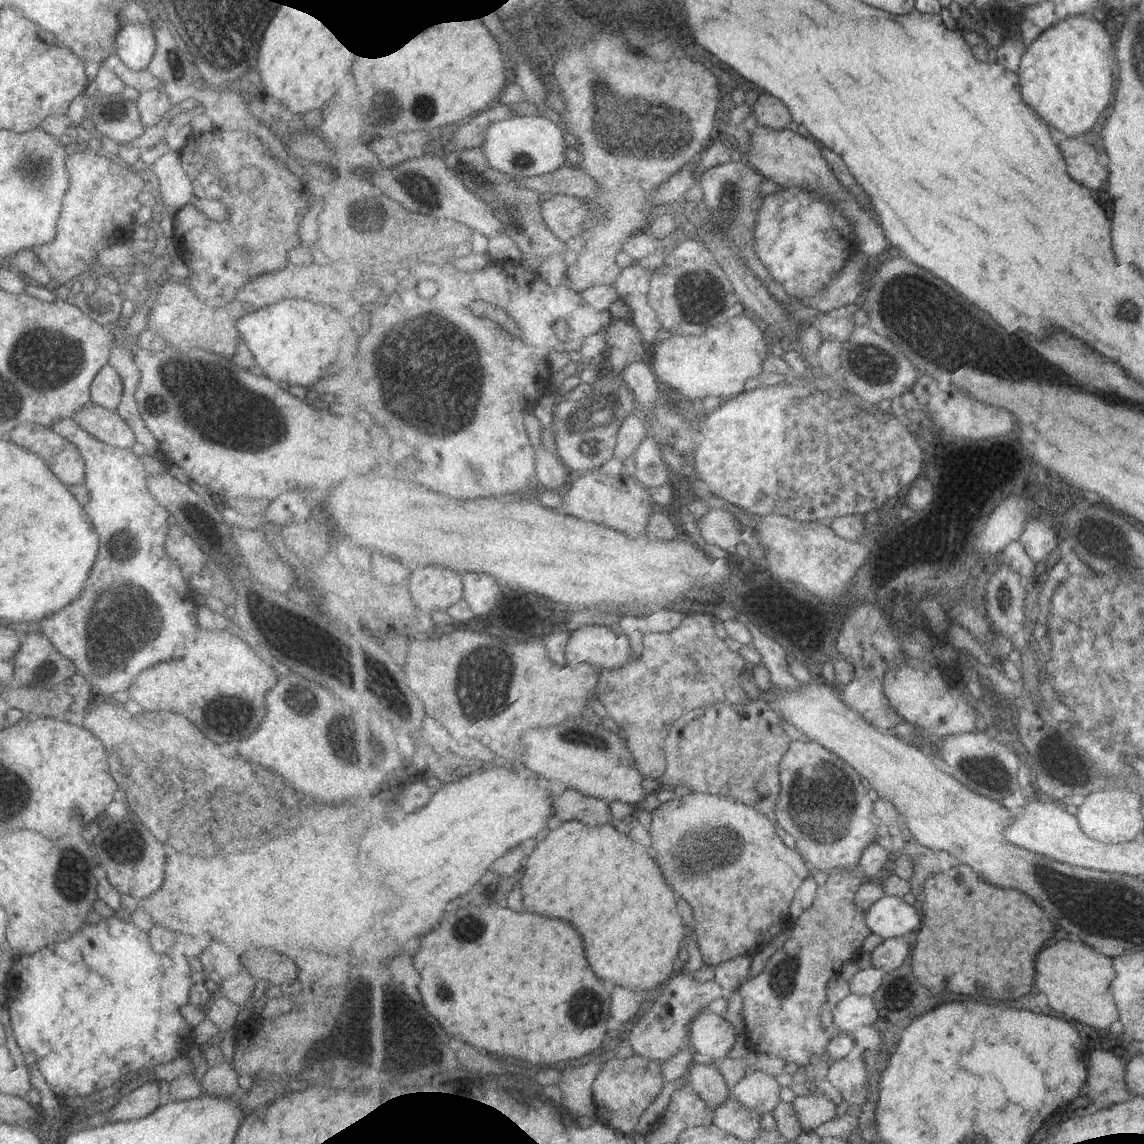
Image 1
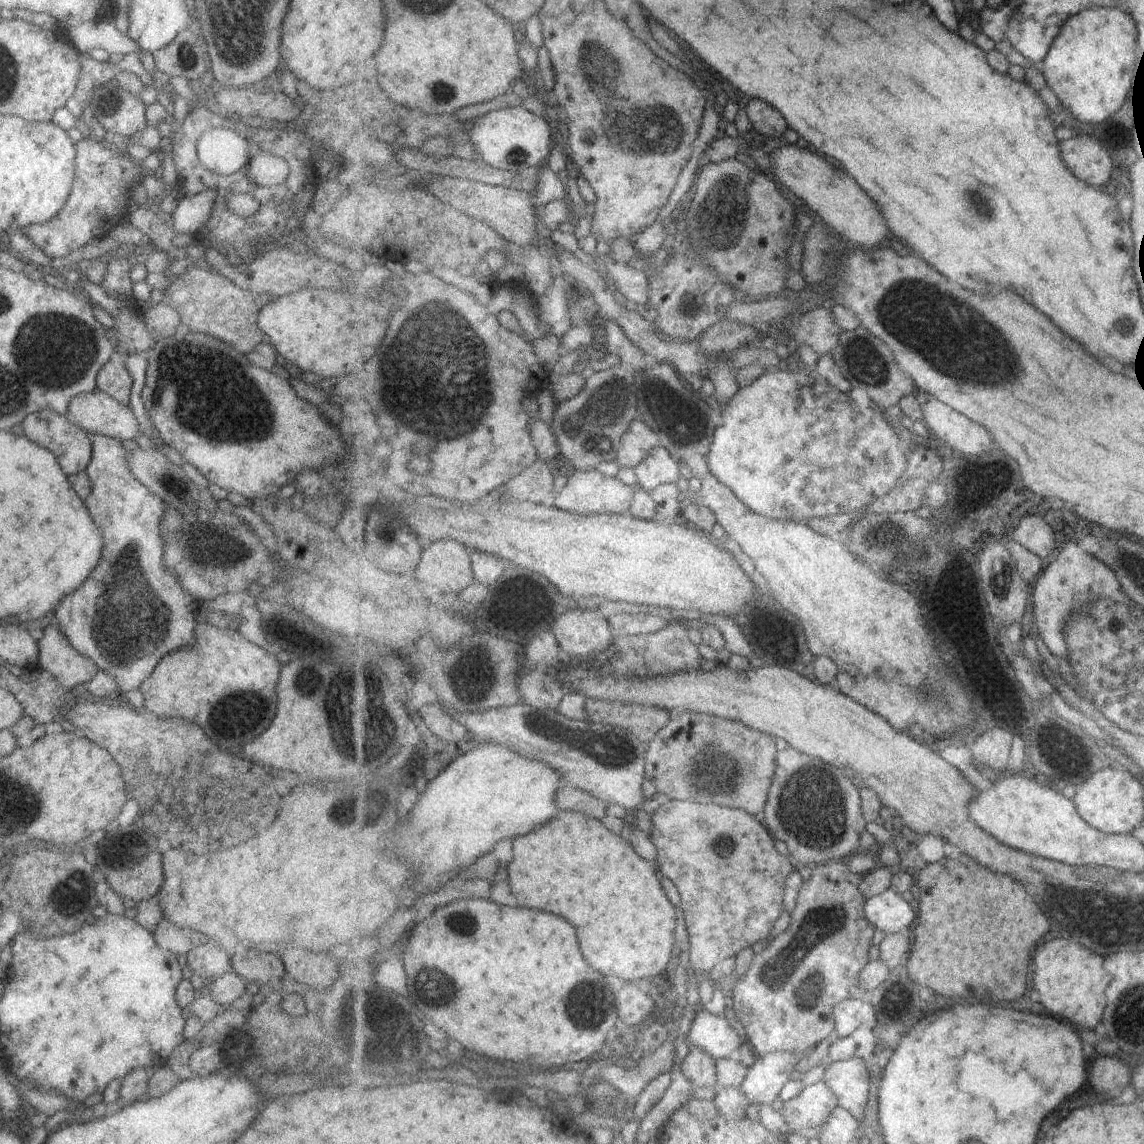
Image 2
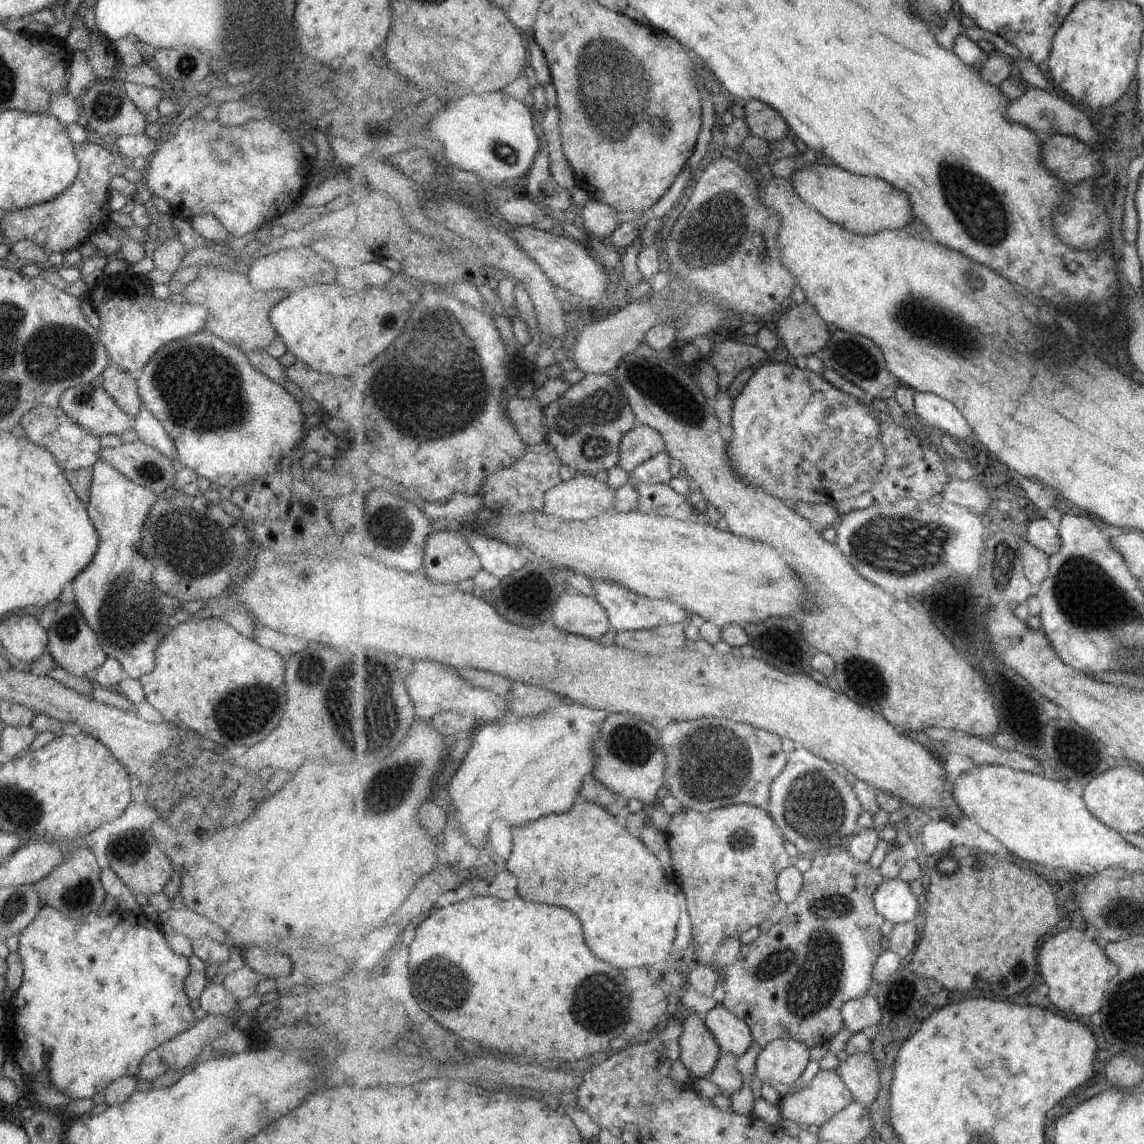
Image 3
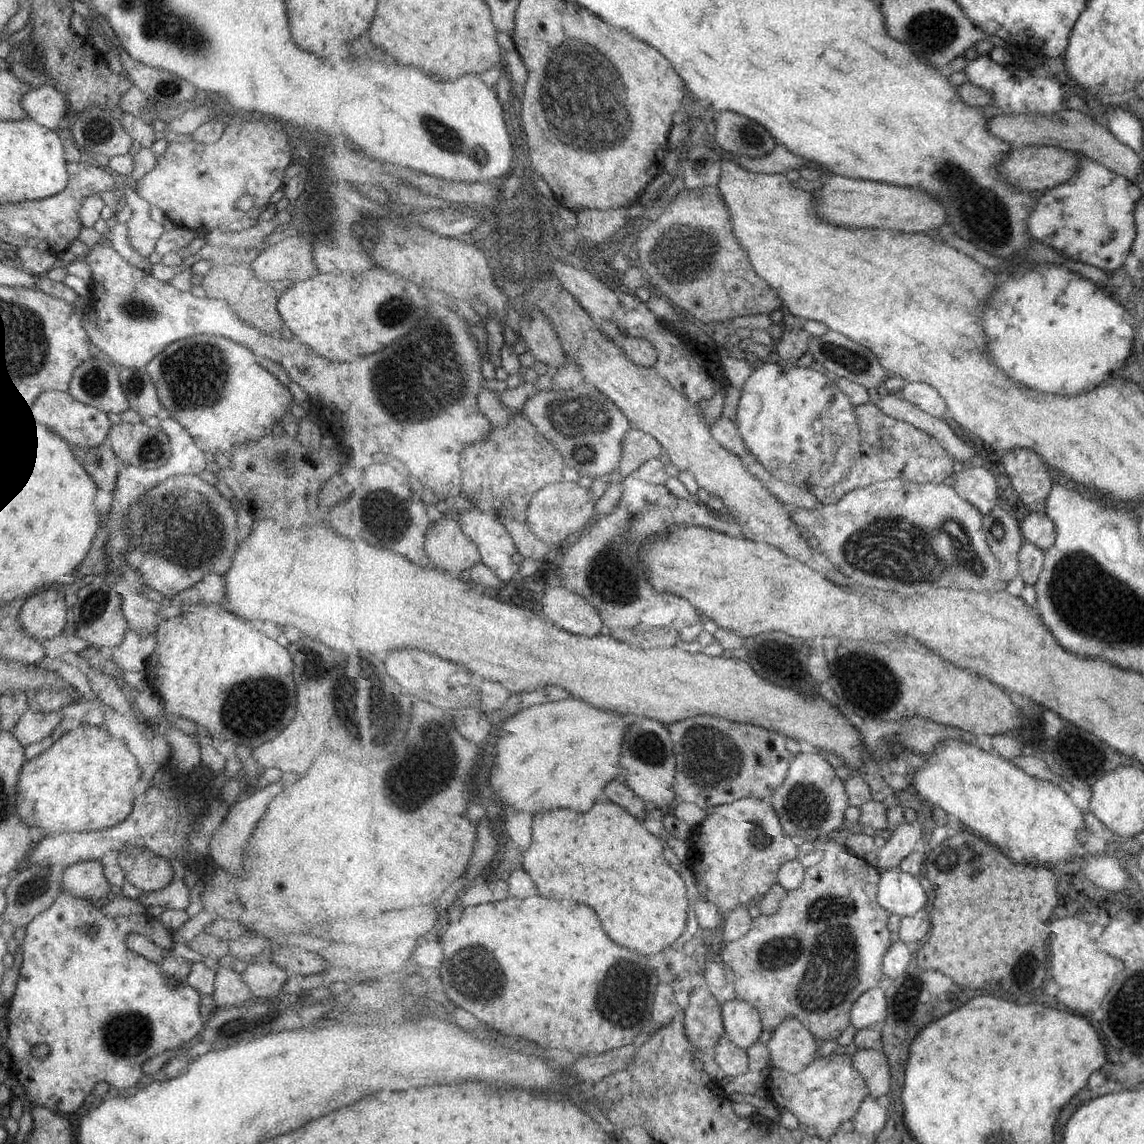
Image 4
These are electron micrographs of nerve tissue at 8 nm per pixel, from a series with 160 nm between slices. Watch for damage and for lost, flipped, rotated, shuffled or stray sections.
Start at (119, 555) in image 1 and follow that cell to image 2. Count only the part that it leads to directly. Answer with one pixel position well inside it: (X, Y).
(130, 612)

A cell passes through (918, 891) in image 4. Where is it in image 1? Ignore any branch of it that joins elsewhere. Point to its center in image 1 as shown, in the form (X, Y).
(892, 919)

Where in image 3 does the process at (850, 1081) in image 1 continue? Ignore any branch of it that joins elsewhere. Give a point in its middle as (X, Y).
(861, 1073)

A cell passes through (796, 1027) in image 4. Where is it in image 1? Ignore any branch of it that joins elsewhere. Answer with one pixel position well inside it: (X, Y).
(759, 1092)

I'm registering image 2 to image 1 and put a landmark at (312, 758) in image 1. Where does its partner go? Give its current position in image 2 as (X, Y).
(310, 749)

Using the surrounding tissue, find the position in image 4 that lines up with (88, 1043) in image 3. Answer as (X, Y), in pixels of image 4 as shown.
(77, 1048)

